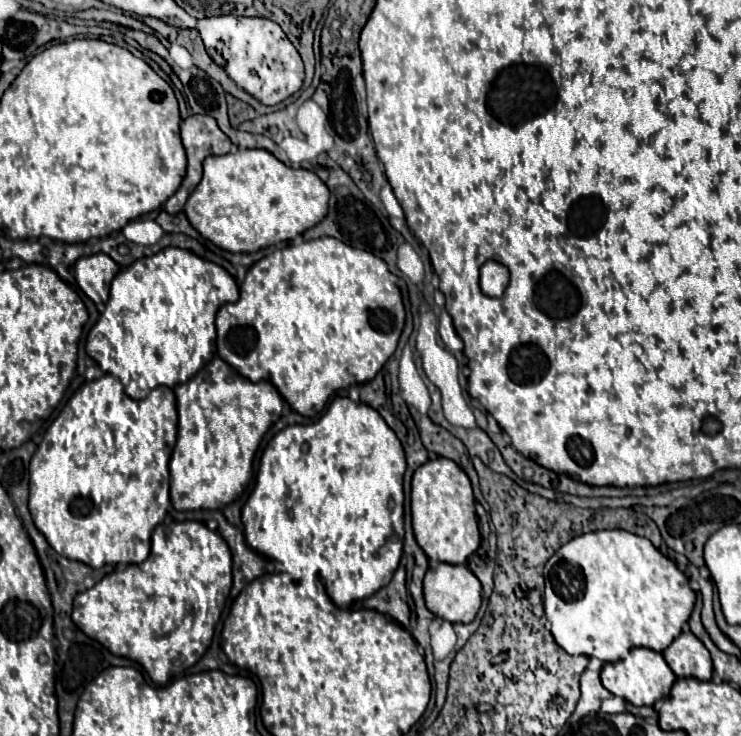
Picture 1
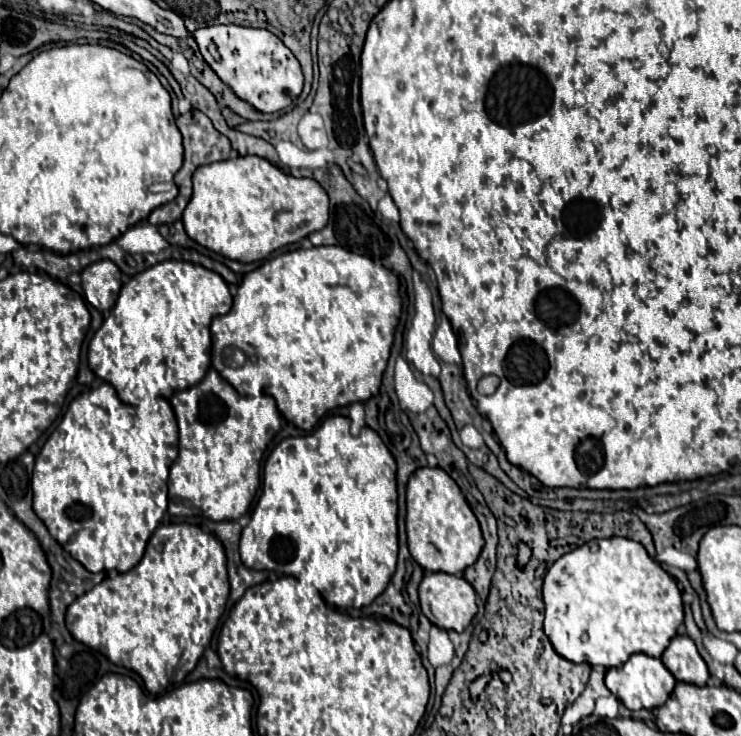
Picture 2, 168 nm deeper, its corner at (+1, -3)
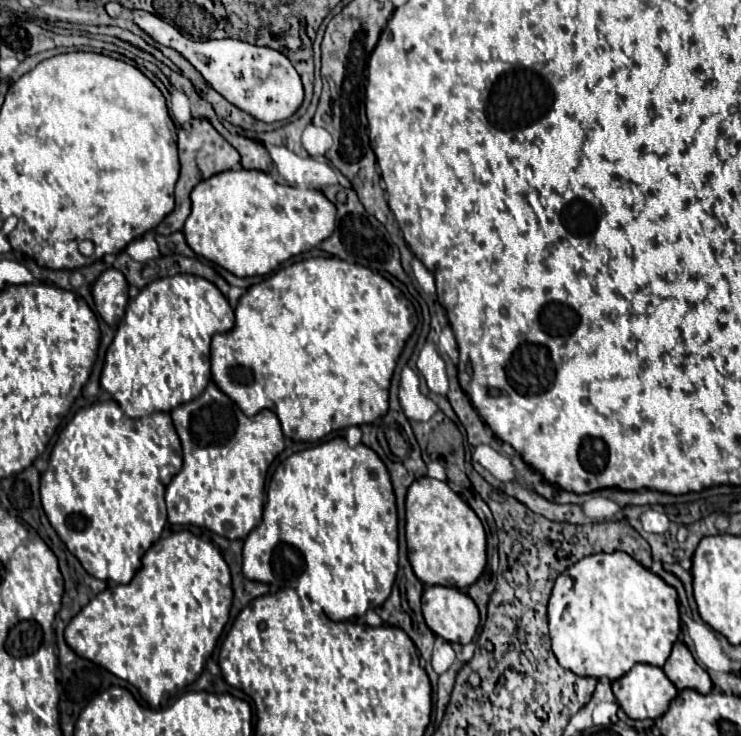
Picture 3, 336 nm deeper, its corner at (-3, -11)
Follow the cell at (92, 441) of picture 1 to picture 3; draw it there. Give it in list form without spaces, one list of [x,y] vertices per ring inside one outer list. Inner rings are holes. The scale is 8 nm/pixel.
[[[101,401],[83,407],[59,433],[49,457],[49,467],[41,475],[41,505],[67,549],[79,559],[83,569],[97,579],[129,583],[141,567],[145,551],[161,537],[168,518],[165,489],[181,469],[181,441],[173,427],[171,411],[157,411],[147,401],[143,417],[127,417],[115,401]]]

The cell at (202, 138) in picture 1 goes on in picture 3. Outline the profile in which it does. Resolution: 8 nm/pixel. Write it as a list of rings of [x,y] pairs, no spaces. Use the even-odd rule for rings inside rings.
[[[191,119],[189,123],[183,123],[179,129],[179,159],[181,159],[181,177],[175,187],[175,209],[161,221],[161,225],[155,229],[157,235],[171,235],[175,231],[181,231],[189,213],[191,213],[191,191],[193,187],[209,179],[215,173],[227,171],[227,169],[237,169],[239,167],[239,153],[237,149],[227,143],[205,119]]]

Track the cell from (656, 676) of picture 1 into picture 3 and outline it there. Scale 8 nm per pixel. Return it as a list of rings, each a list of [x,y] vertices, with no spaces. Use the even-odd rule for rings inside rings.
[[[637,663],[627,675],[613,681],[615,699],[631,719],[661,717],[677,695],[675,685],[661,667]]]

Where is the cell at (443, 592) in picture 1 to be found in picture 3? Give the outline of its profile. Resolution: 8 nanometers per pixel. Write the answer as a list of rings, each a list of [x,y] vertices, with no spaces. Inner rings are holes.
[[[443,585],[425,589],[423,617],[435,635],[461,645],[471,643],[479,625],[479,609],[475,601],[467,593]]]

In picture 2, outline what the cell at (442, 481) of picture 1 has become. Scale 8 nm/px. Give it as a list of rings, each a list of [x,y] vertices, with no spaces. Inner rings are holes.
[[[423,467],[407,483],[407,539],[411,557],[425,571],[461,575],[473,565],[483,549],[483,535],[477,517],[467,505],[457,483],[439,467]]]

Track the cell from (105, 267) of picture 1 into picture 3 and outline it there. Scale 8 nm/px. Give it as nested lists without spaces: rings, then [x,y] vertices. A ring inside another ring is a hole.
[[[107,269],[105,273],[101,273],[99,279],[93,283],[91,295],[101,319],[107,325],[115,327],[123,319],[127,299],[129,299],[127,281],[123,273],[117,269]]]

